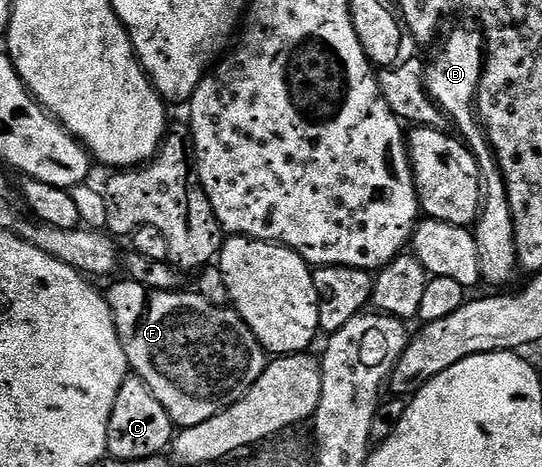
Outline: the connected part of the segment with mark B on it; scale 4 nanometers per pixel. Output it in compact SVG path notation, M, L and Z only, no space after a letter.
M457 27L445 40L440 40L441 48L433 55L433 60L428 60L425 68L425 88L430 99L436 103L439 110L445 115L450 124L454 123L456 134L460 136L471 154L477 158L477 164L481 170L481 185L483 188L483 198L481 200L481 213L477 217L477 222L472 228L475 237L475 245L479 249L479 269L481 278L489 283L509 283L513 279L513 274L518 274L517 250L515 249L515 221L511 217L511 205L507 201L507 189L505 179L501 175L501 170L497 164L497 158L493 156L493 148L489 146L489 139L485 136L485 128L481 126L475 104L477 101L477 90L481 74L485 71L485 48L487 46L482 32L469 27Z

